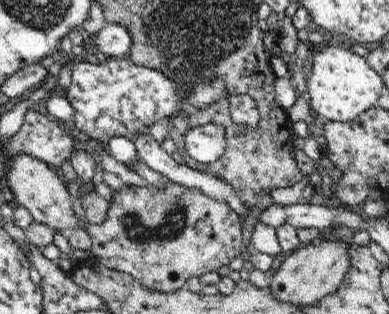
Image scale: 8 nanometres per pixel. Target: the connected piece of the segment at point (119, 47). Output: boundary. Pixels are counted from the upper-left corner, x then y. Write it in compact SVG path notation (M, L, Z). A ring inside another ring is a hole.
M105 24L104 27L93 36L90 41L94 44L95 53L101 58L119 57L126 58L132 37L129 30L122 25Z

